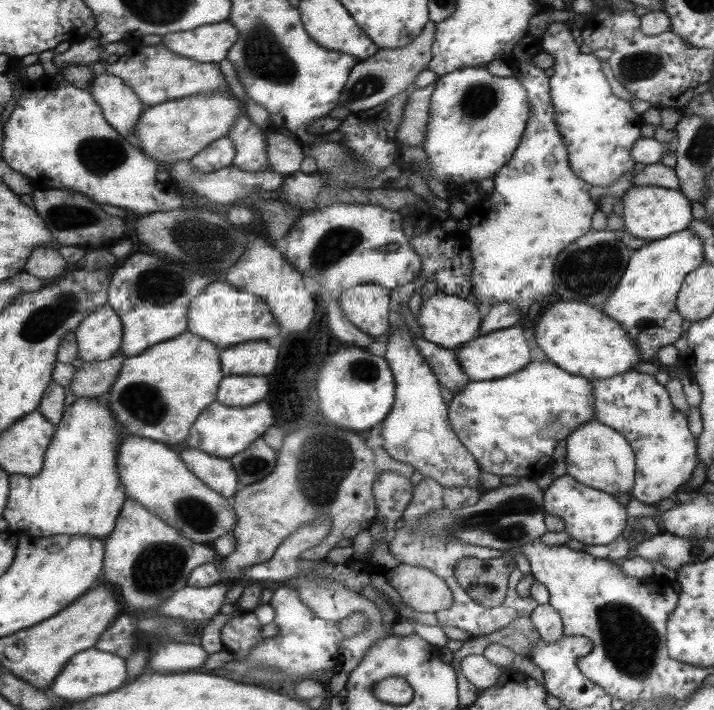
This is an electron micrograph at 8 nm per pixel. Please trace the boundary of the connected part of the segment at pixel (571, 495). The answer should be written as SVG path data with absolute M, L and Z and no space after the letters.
M564 474L554 478L544 492L544 510L547 515L564 519L565 531L572 539L585 545L605 545L623 536L629 517L626 506L610 494L589 487L585 483Z

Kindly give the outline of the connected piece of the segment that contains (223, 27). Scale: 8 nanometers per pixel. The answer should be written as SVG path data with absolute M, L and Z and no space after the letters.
M222 21L210 26L200 26L200 30L171 32L164 36L164 46L184 58L196 58L197 62L220 63L239 38L239 30L230 21Z

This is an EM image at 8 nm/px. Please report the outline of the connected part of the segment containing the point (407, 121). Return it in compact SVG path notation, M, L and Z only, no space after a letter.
M436 82L426 88L413 88L404 107L404 118L397 128L398 143L422 146L427 137L428 117L431 116L431 100L434 97Z

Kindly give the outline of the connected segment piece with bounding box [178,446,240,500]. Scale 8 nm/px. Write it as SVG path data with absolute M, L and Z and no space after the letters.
M190 446L184 452L180 452L180 448L178 448L178 453L180 454L180 458L183 459L184 464L188 466L188 469L192 470L212 490L216 490L218 494L222 494L224 498L228 498L229 500L235 496L240 488L239 475L234 472L234 468L230 466L228 460L214 458L215 455L206 454L206 452L198 450L198 448L190 448Z

